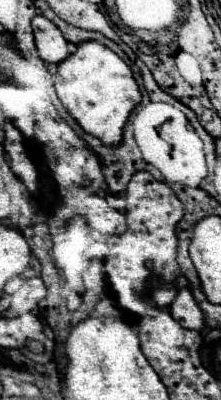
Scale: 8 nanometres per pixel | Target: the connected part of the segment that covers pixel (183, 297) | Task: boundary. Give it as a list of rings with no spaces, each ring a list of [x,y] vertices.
[[[179,288],[175,300],[169,306],[171,316],[187,329],[201,331],[205,323],[205,315],[197,308],[191,292],[187,288]]]

